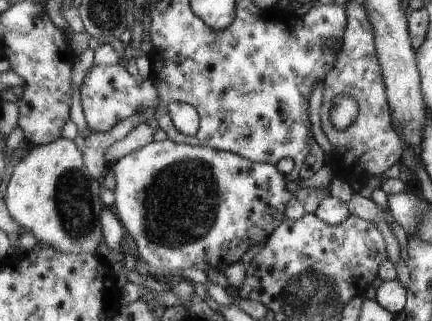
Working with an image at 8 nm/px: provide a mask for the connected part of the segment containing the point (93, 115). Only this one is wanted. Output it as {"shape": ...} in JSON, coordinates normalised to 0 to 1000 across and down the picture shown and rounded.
{"shape":[[[278,193],[257,202],[213,202],[190,246],[183,296],[201,399],[208,411],[222,414],[250,411],[275,374],[310,355],[310,343],[324,330],[331,336],[345,330],[366,336],[370,330],[363,280],[350,246],[338,243],[329,262],[319,262],[282,212]]]}

